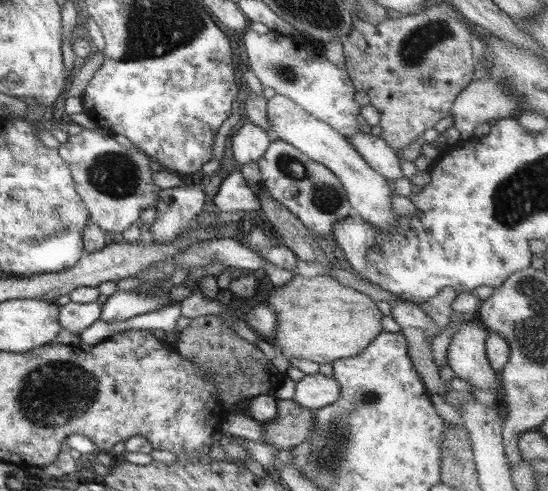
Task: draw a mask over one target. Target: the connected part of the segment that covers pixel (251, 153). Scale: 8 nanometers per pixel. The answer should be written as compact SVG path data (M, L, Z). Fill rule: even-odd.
M252 122L244 124L232 138L233 157L239 168L248 162L258 162L272 142L267 131Z

